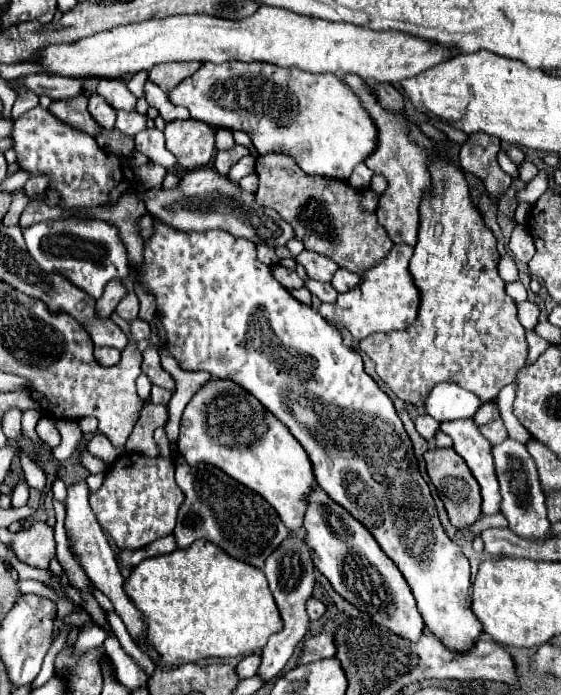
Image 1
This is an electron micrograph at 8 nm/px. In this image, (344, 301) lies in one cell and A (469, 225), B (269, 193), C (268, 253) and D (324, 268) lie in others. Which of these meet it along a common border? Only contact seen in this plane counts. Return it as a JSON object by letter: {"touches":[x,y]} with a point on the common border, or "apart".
{"A":{"touches":[417,310]},"B":{"touches":[377,262]},"C":"apart","D":"apart"}

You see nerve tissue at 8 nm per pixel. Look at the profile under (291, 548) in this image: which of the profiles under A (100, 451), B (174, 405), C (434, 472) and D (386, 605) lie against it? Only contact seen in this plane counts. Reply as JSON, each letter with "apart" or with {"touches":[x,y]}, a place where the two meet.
{"A":"apart","B":"apart","C":"apart","D":{"touches":[309,552]}}

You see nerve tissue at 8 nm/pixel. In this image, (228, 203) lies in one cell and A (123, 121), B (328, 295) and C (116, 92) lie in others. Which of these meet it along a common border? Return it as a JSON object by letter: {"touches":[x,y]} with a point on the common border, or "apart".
{"A":"apart","B":"apart","C":"apart"}

